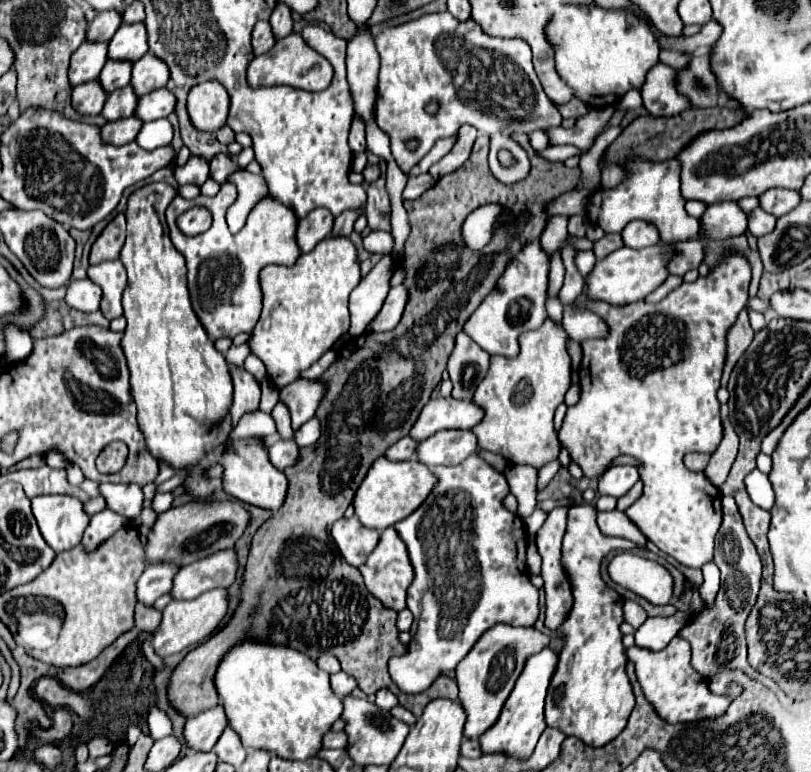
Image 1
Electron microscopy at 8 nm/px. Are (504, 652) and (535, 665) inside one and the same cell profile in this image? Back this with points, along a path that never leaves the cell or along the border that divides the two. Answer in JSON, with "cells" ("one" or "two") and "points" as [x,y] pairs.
{"cells":"two","points":[[488,732],[498,722],[502,709],[512,689],[514,689],[520,673],[524,670],[529,654],[539,653],[543,646],[548,646]]}

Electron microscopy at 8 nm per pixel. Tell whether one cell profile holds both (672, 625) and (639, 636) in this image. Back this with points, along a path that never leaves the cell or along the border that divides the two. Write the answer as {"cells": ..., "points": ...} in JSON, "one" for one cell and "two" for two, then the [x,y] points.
{"cells":"one","points":[[655,635]]}

